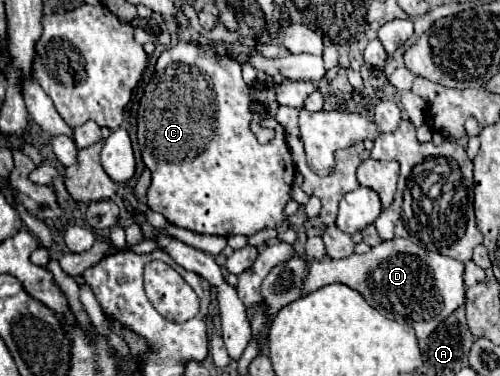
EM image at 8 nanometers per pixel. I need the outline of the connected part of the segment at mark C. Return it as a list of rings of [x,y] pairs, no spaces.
[[[175,45],[169,47],[161,53],[161,57],[157,59],[155,65],[155,75],[149,81],[149,85],[145,87],[145,93],[141,97],[141,109],[139,109],[139,119],[137,119],[137,141],[141,147],[141,157],[143,163],[147,165],[147,169],[151,169],[151,187],[147,191],[147,203],[153,211],[159,211],[161,215],[167,217],[169,223],[189,229],[193,233],[209,233],[209,235],[219,235],[219,237],[231,237],[231,235],[253,235],[261,229],[267,227],[277,227],[279,223],[285,221],[283,215],[283,207],[285,203],[291,199],[289,191],[295,179],[295,165],[285,141],[285,131],[283,127],[273,119],[273,121],[263,121],[261,127],[269,127],[275,131],[273,141],[269,143],[259,143],[257,135],[251,131],[251,111],[249,111],[249,87],[245,85],[245,81],[241,79],[241,63],[233,61],[233,57],[217,57],[217,53],[213,53],[213,49],[209,49],[209,45]]]

